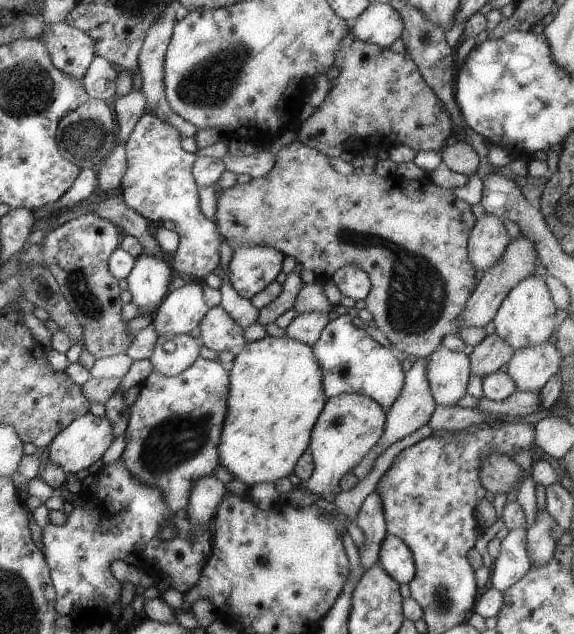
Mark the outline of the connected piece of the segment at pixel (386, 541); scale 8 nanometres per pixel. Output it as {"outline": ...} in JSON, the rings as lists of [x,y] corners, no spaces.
{"outline":[[[385,535],[379,547],[379,565],[398,585],[408,584],[415,565],[411,551],[397,536]]]}

